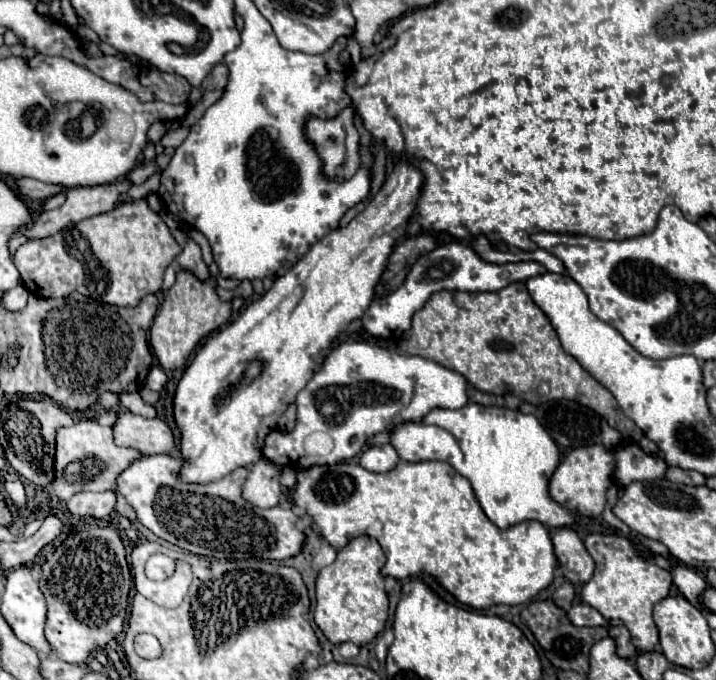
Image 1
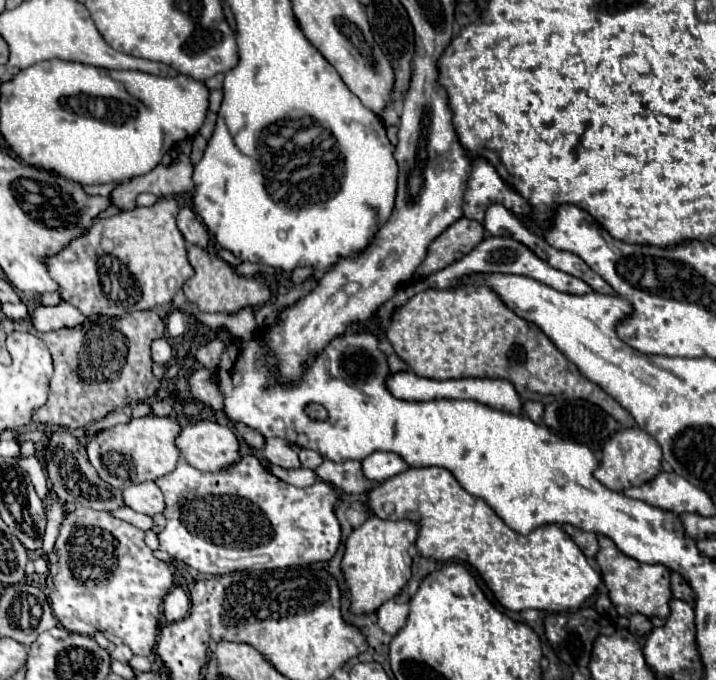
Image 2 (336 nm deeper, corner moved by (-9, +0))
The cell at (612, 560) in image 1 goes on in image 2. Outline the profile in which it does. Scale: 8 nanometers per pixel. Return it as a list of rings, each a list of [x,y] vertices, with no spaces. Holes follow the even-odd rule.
[[[606,536],[598,538],[600,542],[600,552],[596,554],[596,566],[608,586],[608,596],[614,604],[614,608],[618,610],[618,614],[626,616],[626,614],[644,614],[648,618],[668,618],[670,608],[668,602],[672,598],[670,592],[670,570],[662,564],[644,564],[638,562],[626,554],[622,554],[614,542]]]

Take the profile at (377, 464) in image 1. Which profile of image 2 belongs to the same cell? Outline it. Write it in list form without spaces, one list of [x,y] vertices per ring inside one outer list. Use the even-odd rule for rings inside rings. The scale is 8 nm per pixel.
[[[374,452],[362,460],[362,468],[364,468],[364,474],[368,480],[382,482],[386,478],[392,478],[392,476],[408,470],[410,466],[398,454]]]

